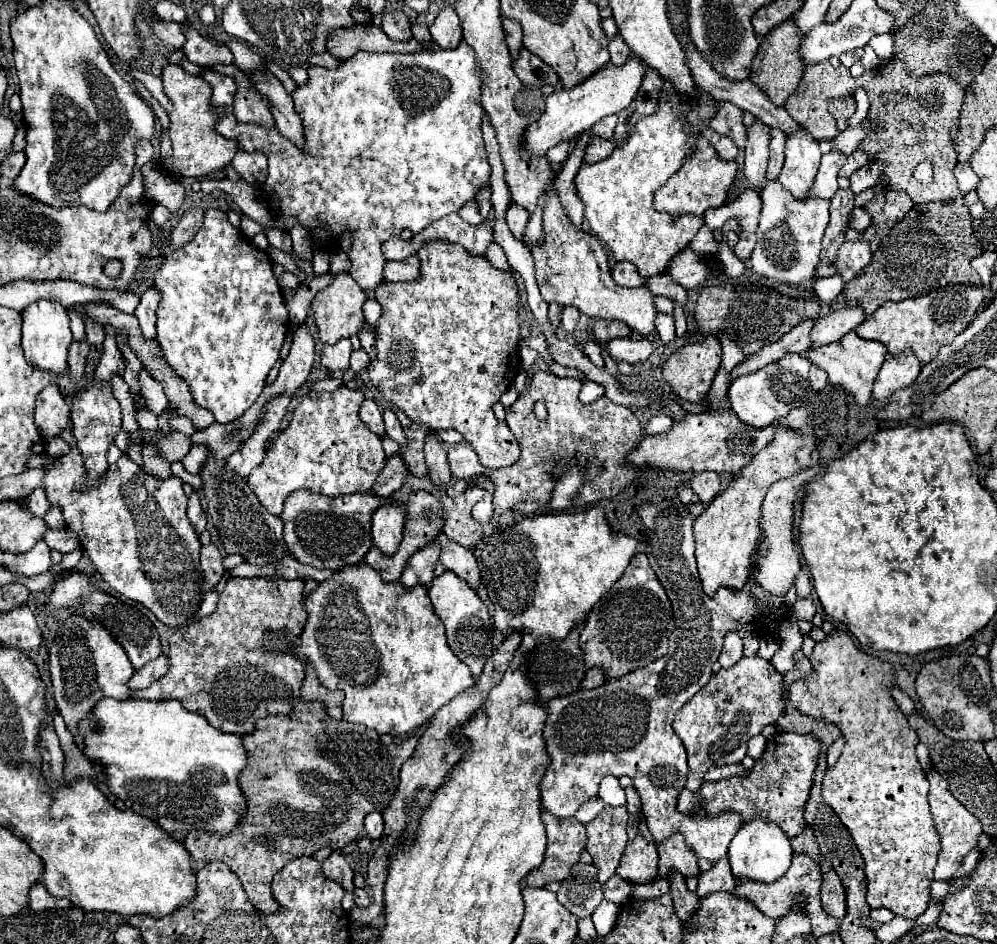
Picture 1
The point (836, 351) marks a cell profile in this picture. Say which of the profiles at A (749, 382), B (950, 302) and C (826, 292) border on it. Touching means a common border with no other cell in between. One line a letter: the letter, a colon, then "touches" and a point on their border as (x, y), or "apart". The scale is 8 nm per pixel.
A: touches (807, 359)
B: touches (873, 340)
C: apart

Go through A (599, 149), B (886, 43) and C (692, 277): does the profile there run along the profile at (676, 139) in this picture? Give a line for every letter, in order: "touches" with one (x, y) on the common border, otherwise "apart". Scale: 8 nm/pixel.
A: touches (602, 159)
B: apart
C: touches (674, 258)

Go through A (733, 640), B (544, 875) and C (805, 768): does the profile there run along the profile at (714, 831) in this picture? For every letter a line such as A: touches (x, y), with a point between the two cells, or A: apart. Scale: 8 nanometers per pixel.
A: touches (722, 641)
B: touches (557, 817)
C: touches (726, 810)

